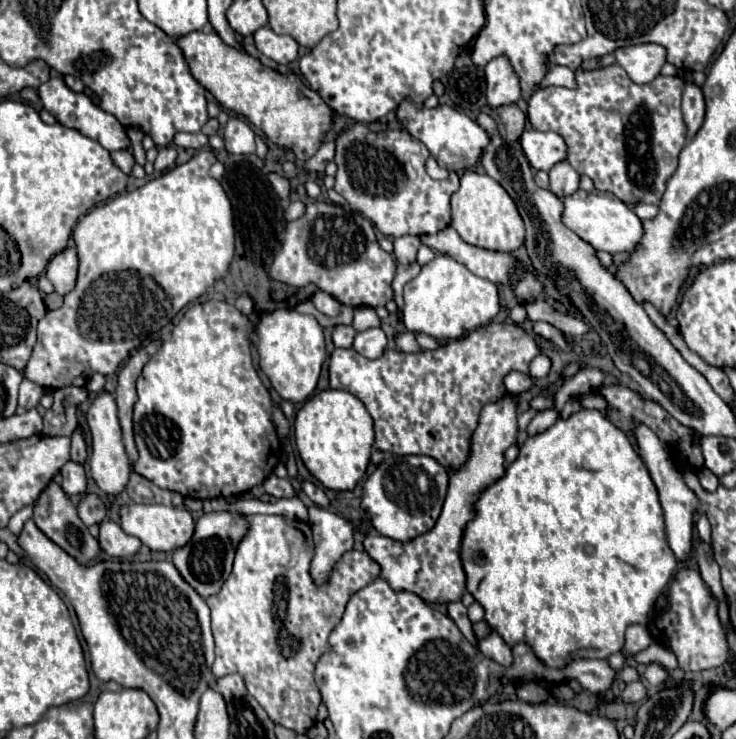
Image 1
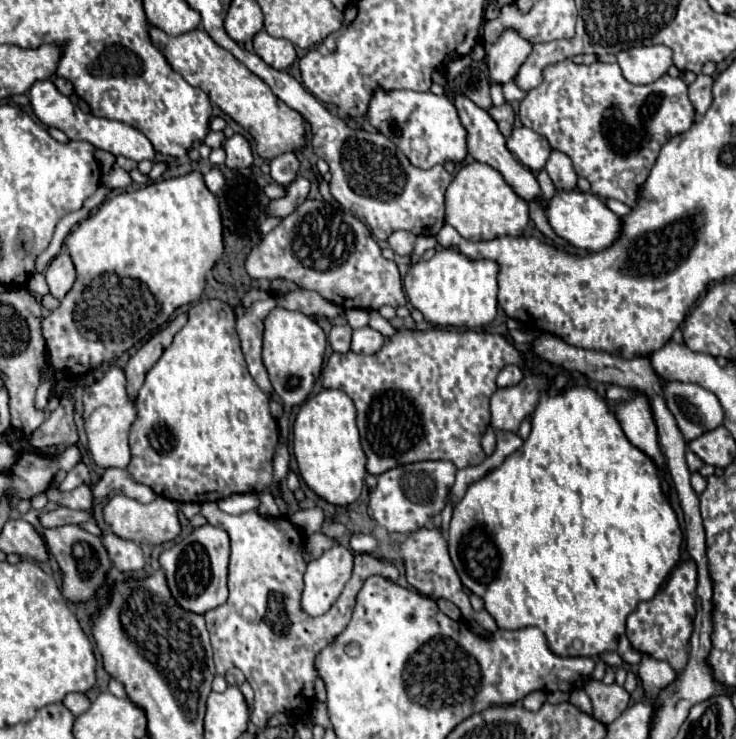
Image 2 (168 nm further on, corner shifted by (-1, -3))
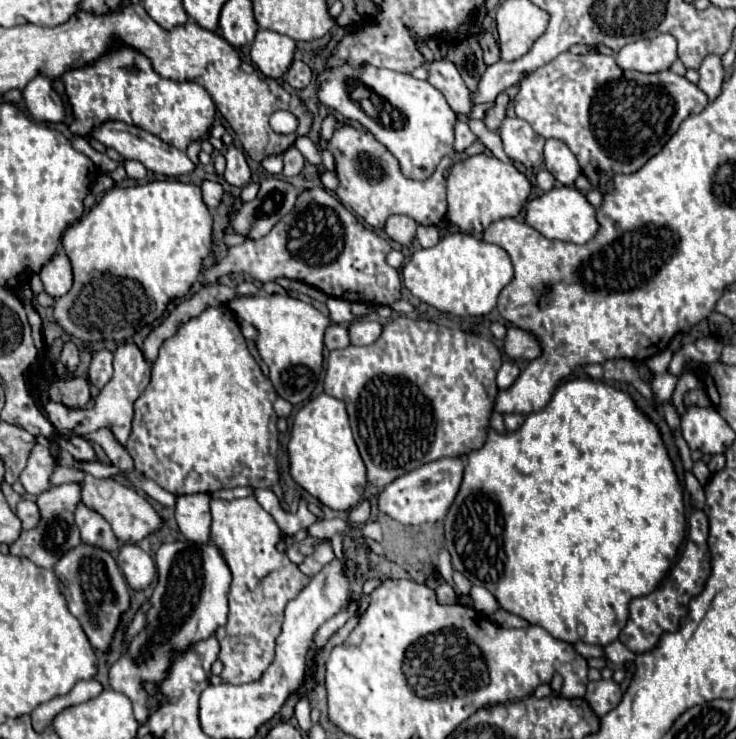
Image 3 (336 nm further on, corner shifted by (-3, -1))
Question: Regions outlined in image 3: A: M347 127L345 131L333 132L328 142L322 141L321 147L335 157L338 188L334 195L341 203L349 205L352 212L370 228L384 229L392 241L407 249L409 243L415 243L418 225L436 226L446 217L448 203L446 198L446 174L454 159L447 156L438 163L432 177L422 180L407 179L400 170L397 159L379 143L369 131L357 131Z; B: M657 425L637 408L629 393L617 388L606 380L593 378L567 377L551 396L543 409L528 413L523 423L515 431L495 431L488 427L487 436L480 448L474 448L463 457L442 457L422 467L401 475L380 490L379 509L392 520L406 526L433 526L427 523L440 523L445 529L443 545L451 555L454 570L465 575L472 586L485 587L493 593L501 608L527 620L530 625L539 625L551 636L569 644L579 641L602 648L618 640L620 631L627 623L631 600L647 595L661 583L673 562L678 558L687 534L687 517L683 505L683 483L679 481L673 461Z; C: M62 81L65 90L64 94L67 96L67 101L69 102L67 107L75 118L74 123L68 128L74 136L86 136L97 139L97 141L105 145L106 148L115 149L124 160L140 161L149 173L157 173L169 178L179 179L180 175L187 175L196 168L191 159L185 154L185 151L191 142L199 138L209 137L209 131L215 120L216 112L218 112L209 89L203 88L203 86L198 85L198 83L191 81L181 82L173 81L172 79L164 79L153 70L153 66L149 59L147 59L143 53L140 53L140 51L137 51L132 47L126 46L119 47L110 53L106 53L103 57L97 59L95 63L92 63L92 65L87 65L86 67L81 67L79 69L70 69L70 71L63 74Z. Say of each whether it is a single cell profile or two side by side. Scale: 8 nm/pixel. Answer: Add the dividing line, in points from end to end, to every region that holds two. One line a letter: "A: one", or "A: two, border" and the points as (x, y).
A: two, border (418, 224), (406, 214), (395, 213), (391, 214), (384, 221), (384, 228)
B: two, border (464, 458), (459, 488), (440, 523)
C: two, border (89, 136), (88, 134), (99, 124), (108, 120), (118, 120), (140, 126), (184, 152)

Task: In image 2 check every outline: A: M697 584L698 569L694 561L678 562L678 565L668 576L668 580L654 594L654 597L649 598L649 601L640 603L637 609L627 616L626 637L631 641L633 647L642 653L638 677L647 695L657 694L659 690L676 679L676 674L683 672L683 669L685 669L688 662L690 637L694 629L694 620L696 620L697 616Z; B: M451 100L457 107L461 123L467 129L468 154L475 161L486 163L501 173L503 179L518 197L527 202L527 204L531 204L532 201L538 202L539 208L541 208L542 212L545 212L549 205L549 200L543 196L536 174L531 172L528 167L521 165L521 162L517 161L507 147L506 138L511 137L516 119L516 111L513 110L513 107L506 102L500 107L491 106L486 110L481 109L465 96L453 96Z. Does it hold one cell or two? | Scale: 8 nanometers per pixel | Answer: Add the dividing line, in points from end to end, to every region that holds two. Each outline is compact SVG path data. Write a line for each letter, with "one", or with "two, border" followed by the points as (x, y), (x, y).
A: two, border (642, 654), (649, 654), (652, 657), (664, 660), (676, 673)
B: two, border (486, 110), (496, 124), (506, 137)

